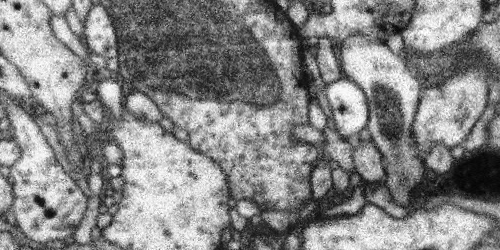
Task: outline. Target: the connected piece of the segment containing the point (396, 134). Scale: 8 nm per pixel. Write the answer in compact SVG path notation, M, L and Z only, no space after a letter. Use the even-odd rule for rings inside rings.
M353 34L346 37L339 49L339 63L345 78L355 82L364 93L368 103L368 121L365 129L371 142L386 165L383 166L384 185L395 204L404 209L410 206L411 189L421 183L426 169L423 166L413 138L411 125L414 113L421 99L423 80L403 61L401 55L392 53L383 40L370 38L365 34Z

